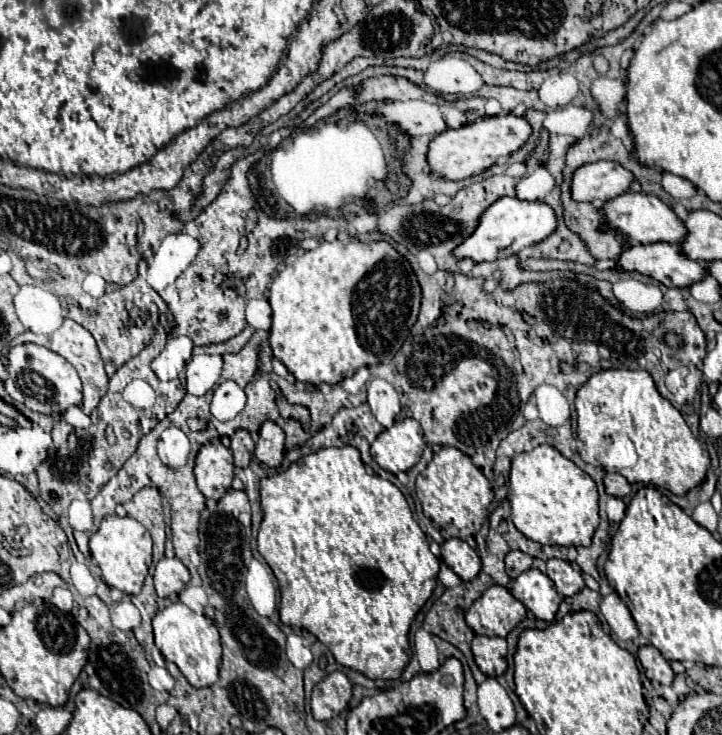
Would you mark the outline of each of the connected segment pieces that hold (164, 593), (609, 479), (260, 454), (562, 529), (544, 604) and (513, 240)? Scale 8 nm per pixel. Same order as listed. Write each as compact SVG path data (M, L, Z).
M162 558L156 564L154 572L154 586L160 598L170 598L176 596L186 584L190 582L190 572L182 564L182 560L174 558Z
M606 474L604 476L604 488L606 488L606 494L616 496L616 498L624 498L630 494L630 484L620 474Z
M264 422L260 428L260 438L256 442L256 460L270 466L278 468L284 458L284 432L278 424L274 422Z
M548 444L522 452L512 460L508 500L512 506L514 526L538 544L590 546L600 522L594 480Z
M536 568L522 572L514 582L510 592L518 598L536 618L552 622L562 596L556 592L554 582Z
M498 198L492 206L488 206L478 218L476 230L452 250L456 258L470 258L474 262L494 262L498 258L514 256L518 250L532 246L552 234L556 228L554 210L542 202L522 202L518 198Z

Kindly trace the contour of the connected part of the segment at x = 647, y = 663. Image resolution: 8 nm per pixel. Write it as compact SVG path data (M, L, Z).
M642 646L638 652L638 658L648 680L658 684L674 682L674 672L670 668L670 662L660 654L660 650L656 650L654 646Z

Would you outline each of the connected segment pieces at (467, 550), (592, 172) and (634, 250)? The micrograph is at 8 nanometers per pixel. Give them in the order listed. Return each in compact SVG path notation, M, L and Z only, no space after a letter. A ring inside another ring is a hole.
M452 538L442 544L442 560L448 568L452 568L464 582L470 582L480 572L480 558L474 548L470 548L464 540Z
M592 162L580 166L572 174L572 200L576 202L604 202L626 192L632 184L632 174L616 162Z
M654 242L654 244L646 244L646 246L636 244L632 248L626 248L616 258L616 268L622 272L638 272L642 276L650 276L652 280L656 280L658 284L668 286L668 288L686 288L706 276L706 268L700 262L680 256L678 244L670 244L670 242Z

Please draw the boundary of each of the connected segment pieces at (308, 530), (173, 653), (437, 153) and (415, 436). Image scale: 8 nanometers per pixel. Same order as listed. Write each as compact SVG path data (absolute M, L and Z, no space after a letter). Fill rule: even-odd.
M342 446L318 450L288 470L264 478L260 496L264 520L258 532L258 552L278 580L282 624L306 628L334 654L338 664L366 678L400 678L410 660L410 624L432 596L440 570L404 494L392 482L366 474L358 450Z
M178 600L154 614L152 628L156 648L162 652L166 660L174 662L180 668L180 672L194 688L206 688L216 684L222 660L222 646L218 626L208 616L192 612L184 602Z
M512 114L482 118L456 130L446 130L438 134L428 146L426 162L434 174L440 174L446 180L466 180L470 176L482 174L500 158L516 152L526 142L530 132L530 124L524 118L516 118Z
M406 418L384 430L372 442L370 454L382 470L398 474L408 472L422 458L424 446L426 442L420 424L412 418Z

